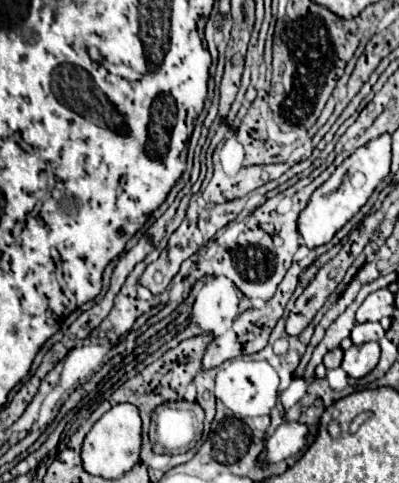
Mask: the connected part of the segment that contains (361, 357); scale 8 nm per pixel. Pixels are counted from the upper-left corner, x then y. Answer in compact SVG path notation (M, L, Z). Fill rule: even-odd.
M368 342L362 346L352 346L350 350L344 352L342 360L342 370L350 378L364 378L368 372L374 370L380 358L380 346L378 342Z

